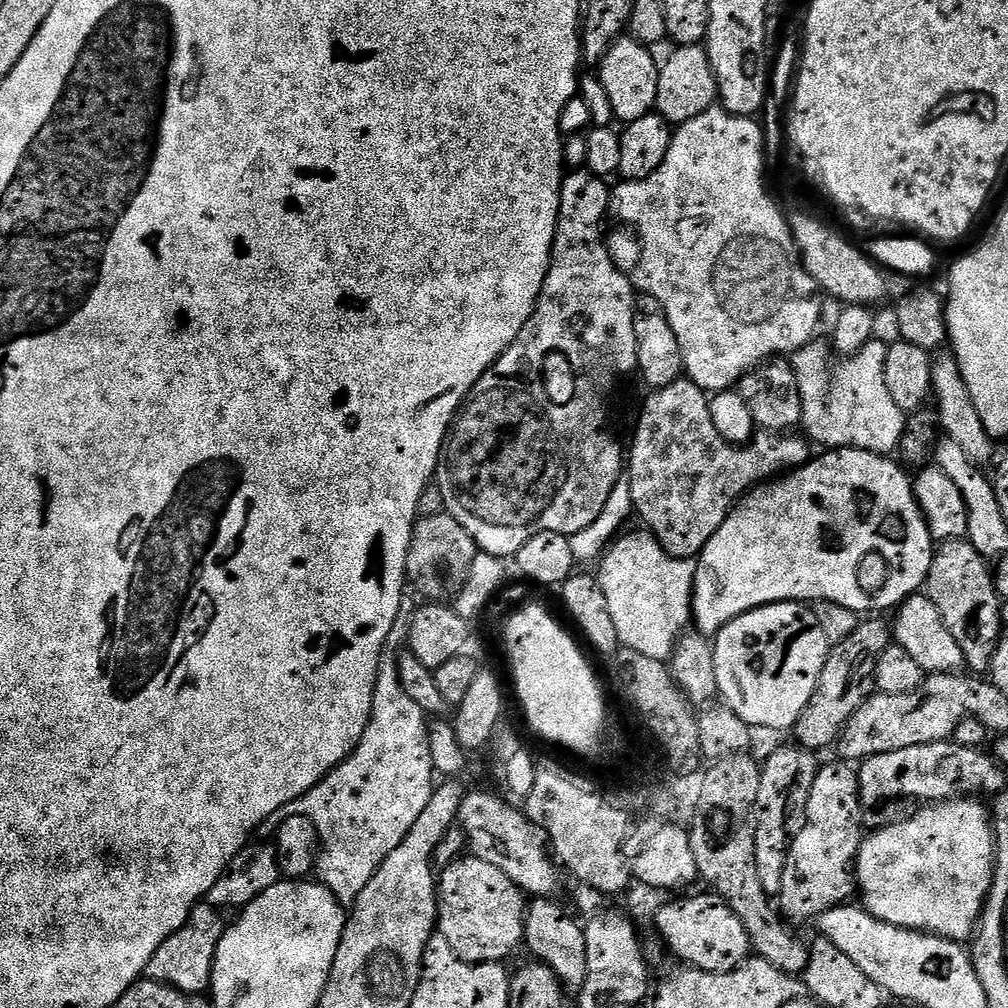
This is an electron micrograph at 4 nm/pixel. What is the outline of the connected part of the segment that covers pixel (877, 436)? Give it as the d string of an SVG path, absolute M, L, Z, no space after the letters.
M873 338L852 356L841 359L839 361L841 364L833 370L832 376L830 373L824 372L824 348L819 342L808 344L791 357L790 363L799 373L800 378L802 410L804 411L802 428L805 428L803 431L817 445L819 445L818 443L825 444L823 447L828 450L857 448L881 454L892 454L899 449L906 414L902 410L898 410L898 406L886 386L884 363L887 353L888 344L880 341L879 338Z

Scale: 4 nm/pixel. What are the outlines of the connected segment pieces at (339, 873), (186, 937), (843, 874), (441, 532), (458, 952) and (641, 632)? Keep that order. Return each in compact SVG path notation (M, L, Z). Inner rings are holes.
M406 594L398 606L398 618L394 618L394 626L390 626L388 647L384 650L384 657L380 659L380 669L374 688L374 706L370 714L370 722L358 746L349 754L337 768L326 778L317 782L302 798L282 806L279 815L305 816L314 822L314 830L318 830L320 839L320 859L316 862L315 875L319 883L325 884L337 900L345 906L350 906L366 890L366 882L374 878L378 866L386 862L386 854L395 850L410 834L414 822L422 810L426 810L426 802L430 802L434 791L432 776L434 769L430 758L430 738L428 737L429 717L425 716L422 706L417 706L402 690L402 682L398 682L398 666L396 657L407 645L410 634L410 622L416 613L417 601L412 601L412 596Z
M201 902L193 908L190 918L158 950L154 950L154 958L150 958L147 979L156 980L160 984L169 984L171 988L177 988L183 992L204 994L211 989L212 971L216 961L218 942L222 942L226 920L221 913L207 902Z
M835 763L824 764L814 778L809 804L805 810L805 825L802 832L792 839L788 861L778 883L778 891L780 890L778 908L789 921L815 921L823 912L841 907L847 901L844 899L856 888L856 856L866 835L866 825L862 819L860 806L860 778L857 769L851 763Z
M447 511L434 518L419 518L412 529L412 541L406 558L406 580L428 602L452 602L468 582L478 549L474 538Z
M468 854L439 873L436 885L436 923L439 935L450 942L454 954L468 964L495 964L507 961L507 956L516 947L525 943L524 924L526 911L526 896L520 887L498 866L490 866L490 862L482 862L482 858Z
M647 530L639 531L621 535L605 551L596 577L621 645L666 662L692 620L696 563L693 559L674 558L657 542L655 535Z

